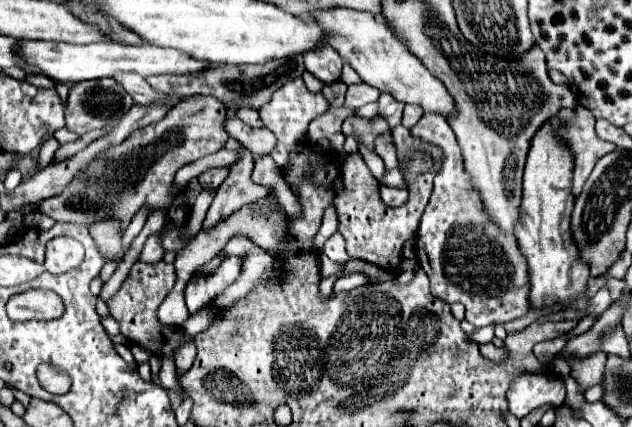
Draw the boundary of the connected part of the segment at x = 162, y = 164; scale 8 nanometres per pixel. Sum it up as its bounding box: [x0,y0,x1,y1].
[39,95,229,229]

